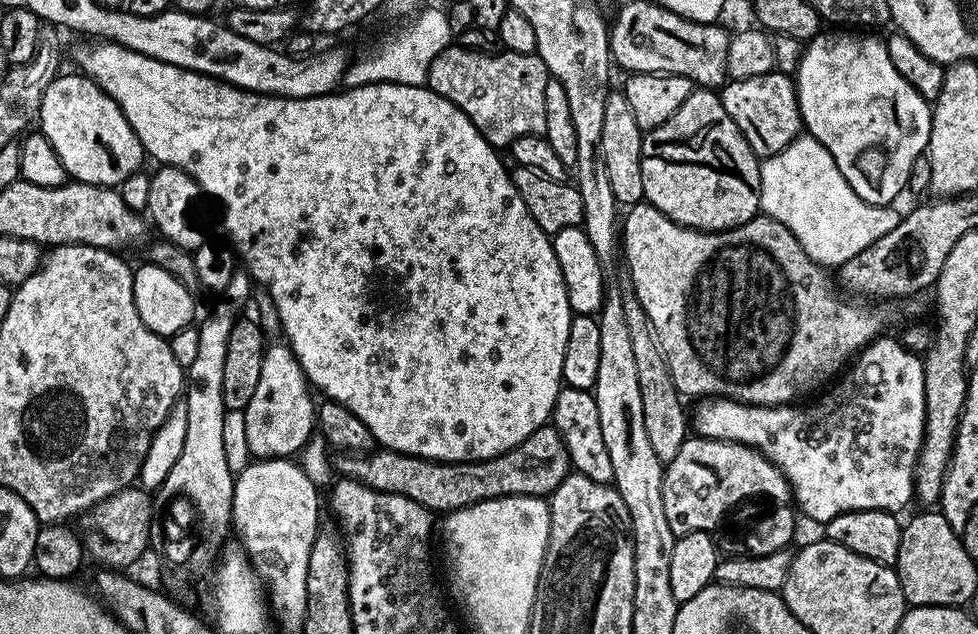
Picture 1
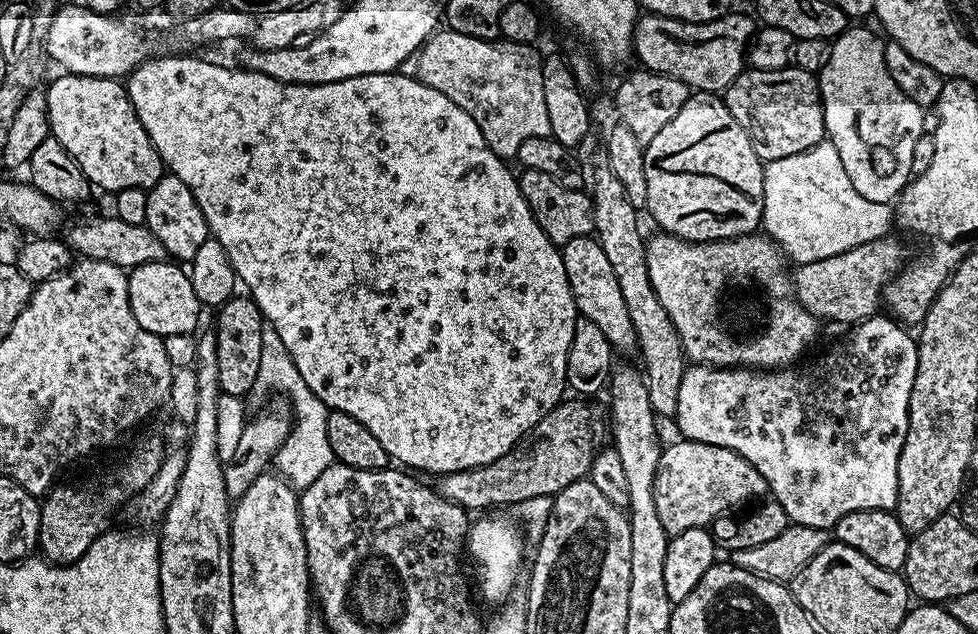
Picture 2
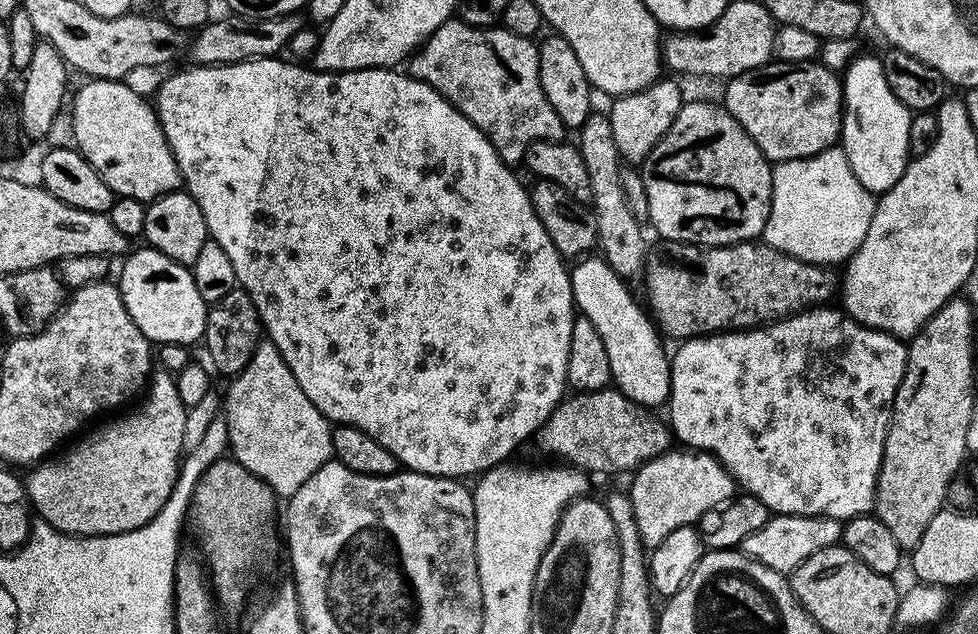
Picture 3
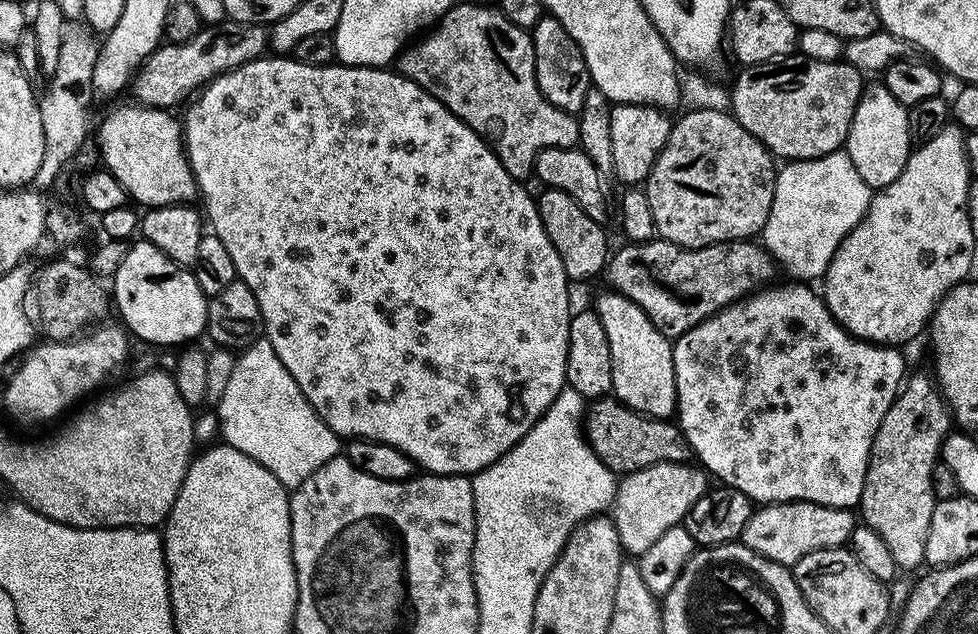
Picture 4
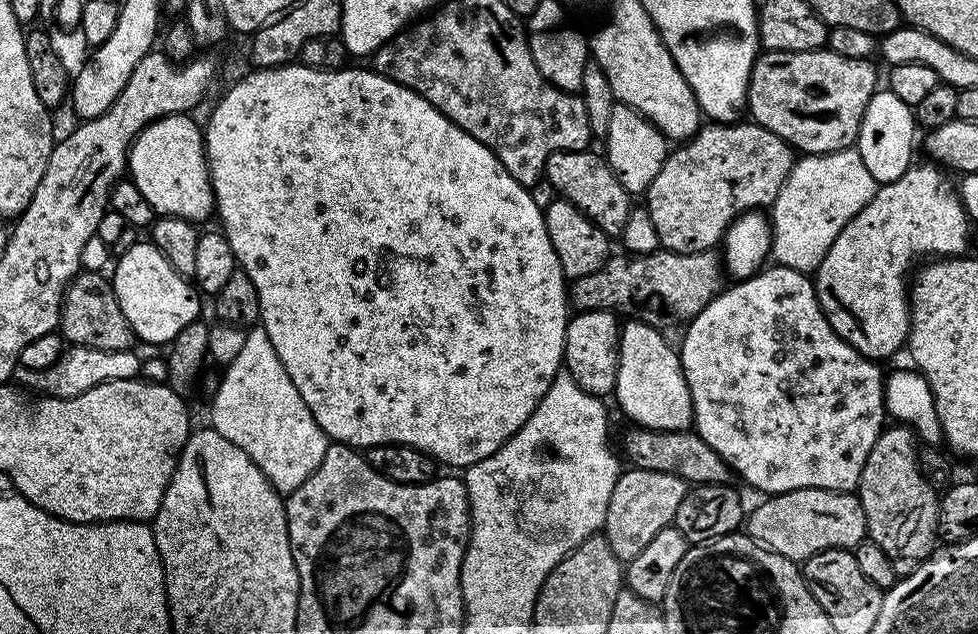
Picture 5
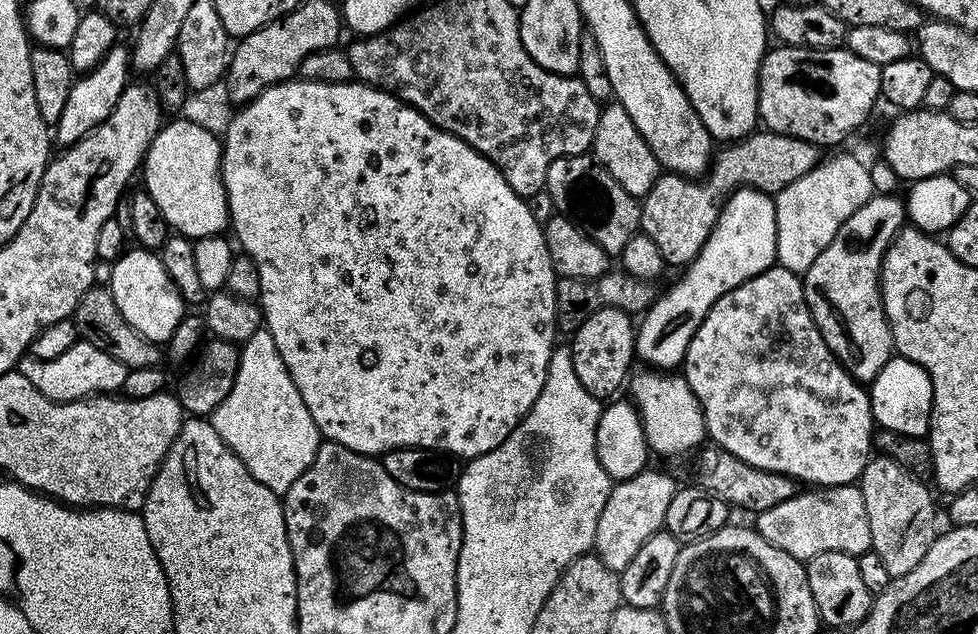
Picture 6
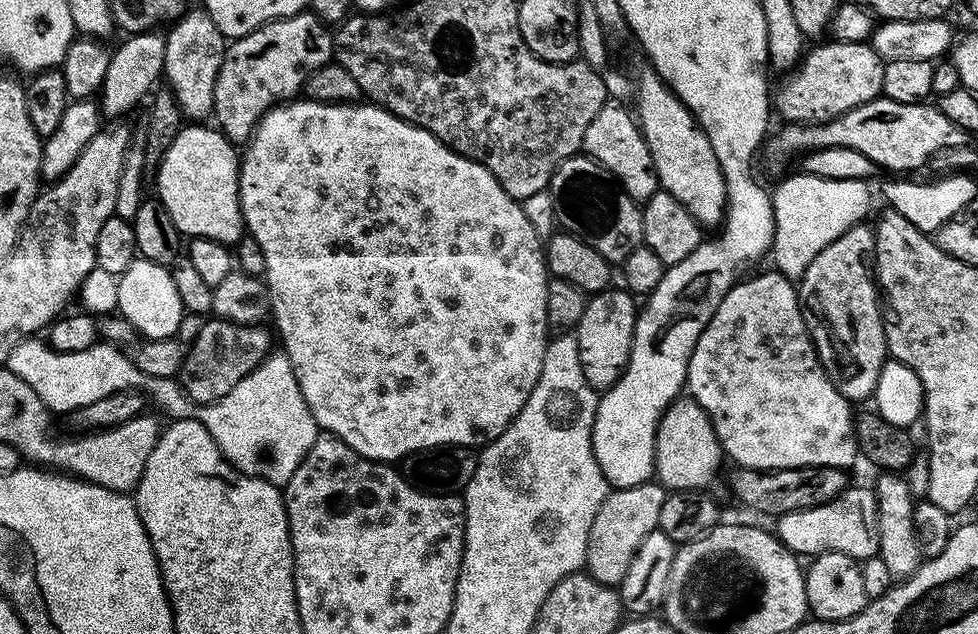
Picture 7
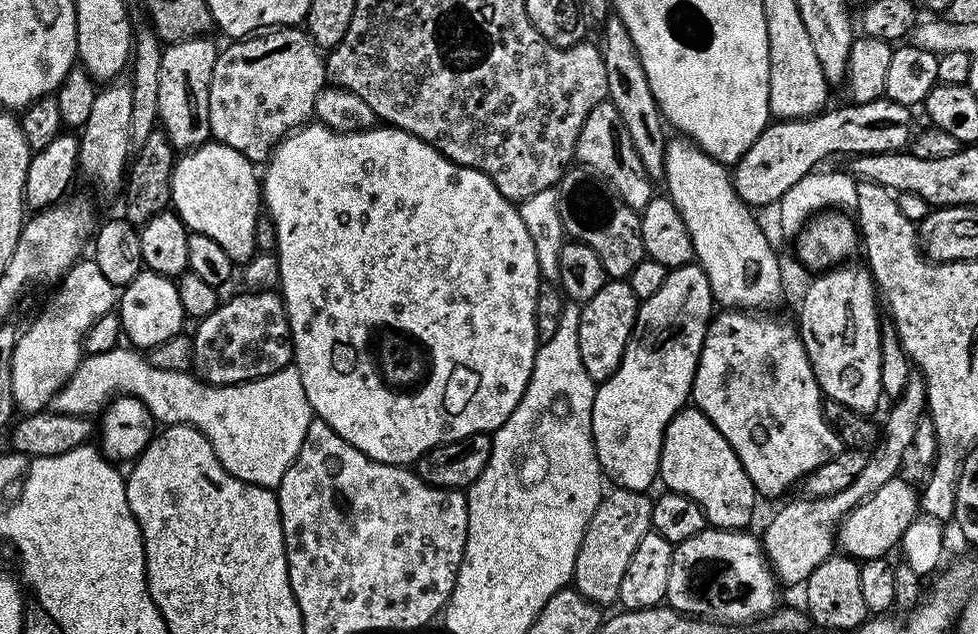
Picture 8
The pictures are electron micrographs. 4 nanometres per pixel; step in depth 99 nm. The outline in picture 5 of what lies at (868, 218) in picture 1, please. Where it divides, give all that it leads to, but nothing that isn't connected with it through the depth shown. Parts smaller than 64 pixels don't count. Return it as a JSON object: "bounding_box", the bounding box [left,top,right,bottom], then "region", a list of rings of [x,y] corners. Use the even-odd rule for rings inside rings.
{"bounding_box":[770,150,877,273],"region":[[[854,150],[801,155],[770,208],[771,259],[781,268],[815,273],[834,238],[868,205],[877,187],[876,179]]]}

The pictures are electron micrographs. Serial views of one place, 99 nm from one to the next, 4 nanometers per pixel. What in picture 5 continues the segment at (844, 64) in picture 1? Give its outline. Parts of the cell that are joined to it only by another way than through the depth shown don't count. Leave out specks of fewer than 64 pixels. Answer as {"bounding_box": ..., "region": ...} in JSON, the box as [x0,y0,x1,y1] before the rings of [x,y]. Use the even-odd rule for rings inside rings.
{"bounding_box":[854,90,918,185],"region":[[[877,90],[872,95],[866,110],[860,119],[860,129],[856,135],[854,151],[860,155],[860,160],[870,170],[872,177],[876,179],[877,185],[889,184],[898,178],[902,178],[904,172],[909,171],[912,160],[912,135],[918,132],[918,125],[913,109],[906,102],[899,100],[893,92]]]}

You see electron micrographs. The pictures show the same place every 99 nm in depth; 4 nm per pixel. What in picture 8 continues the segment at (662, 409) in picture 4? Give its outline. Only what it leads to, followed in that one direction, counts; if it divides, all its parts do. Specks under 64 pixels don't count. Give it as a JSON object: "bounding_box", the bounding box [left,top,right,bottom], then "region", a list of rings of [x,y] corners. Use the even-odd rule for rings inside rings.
{"bounding_box":[658,406,758,529],"region":[[[695,406],[681,408],[666,426],[658,480],[667,491],[694,498],[713,528],[747,529],[756,512],[758,493],[742,462],[738,462],[738,454],[734,454],[730,442],[718,434],[714,422]]]}

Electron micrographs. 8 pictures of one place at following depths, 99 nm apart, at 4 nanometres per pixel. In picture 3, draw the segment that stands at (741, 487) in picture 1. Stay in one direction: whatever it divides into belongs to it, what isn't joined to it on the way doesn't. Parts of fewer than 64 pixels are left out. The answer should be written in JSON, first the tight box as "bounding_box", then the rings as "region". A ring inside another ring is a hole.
{"bounding_box":[630,450,738,549],"region":[[[669,450],[662,453],[658,458],[654,458],[643,464],[642,467],[635,469],[634,475],[631,477],[633,480],[630,495],[634,519],[638,524],[638,534],[641,535],[641,542],[649,549],[656,548],[658,542],[662,542],[662,538],[666,538],[666,534],[671,534],[673,530],[695,525],[702,518],[702,514],[706,514],[706,510],[710,510],[710,506],[718,506],[722,502],[732,499],[738,492],[738,485],[732,479],[732,475],[709,452],[699,450],[680,451],[684,452]]]}

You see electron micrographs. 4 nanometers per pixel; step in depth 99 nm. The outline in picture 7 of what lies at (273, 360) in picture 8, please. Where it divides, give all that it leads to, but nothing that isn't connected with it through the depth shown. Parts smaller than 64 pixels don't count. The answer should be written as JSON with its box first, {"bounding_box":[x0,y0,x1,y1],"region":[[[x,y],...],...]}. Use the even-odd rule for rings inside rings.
{"bounding_box":[179,318,274,404],"region":[[[217,318],[205,319],[202,330],[192,340],[180,367],[179,381],[184,393],[195,404],[213,404],[218,402],[242,378],[246,378],[273,351],[274,336],[257,324],[236,324],[234,321]]]}

